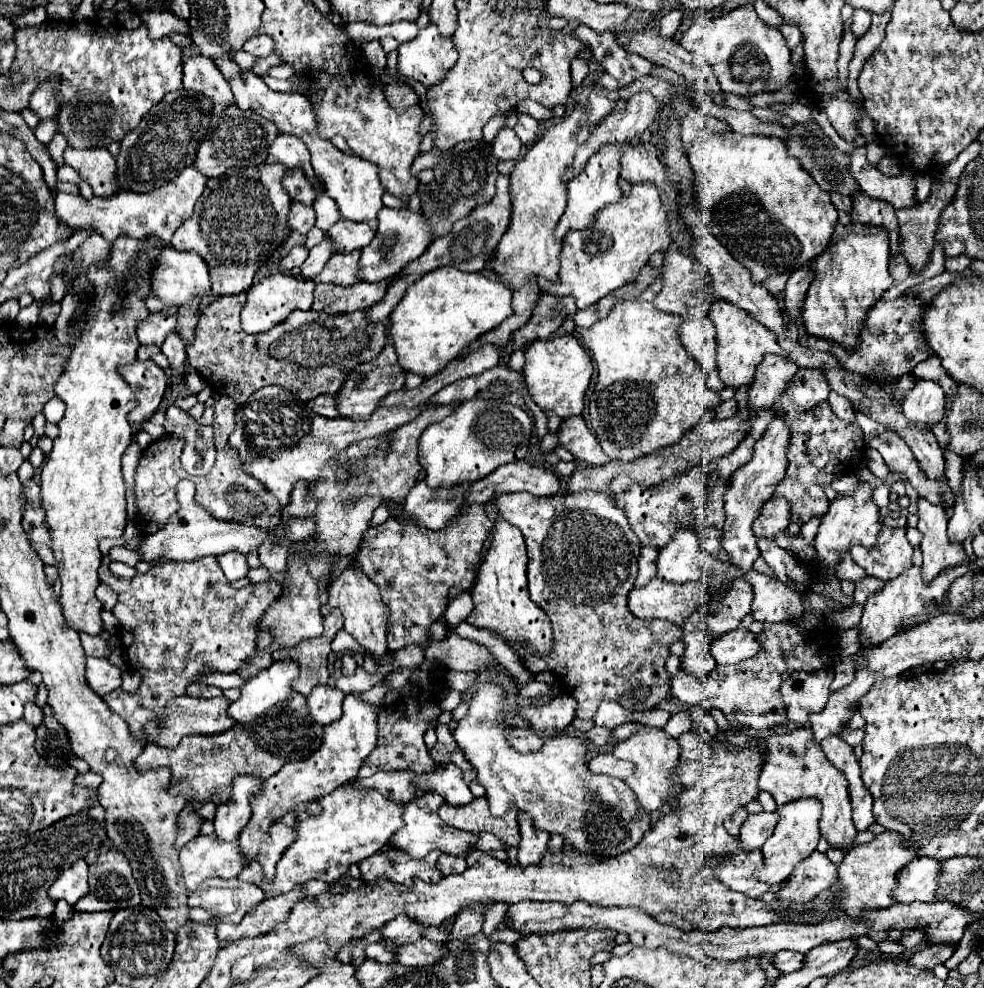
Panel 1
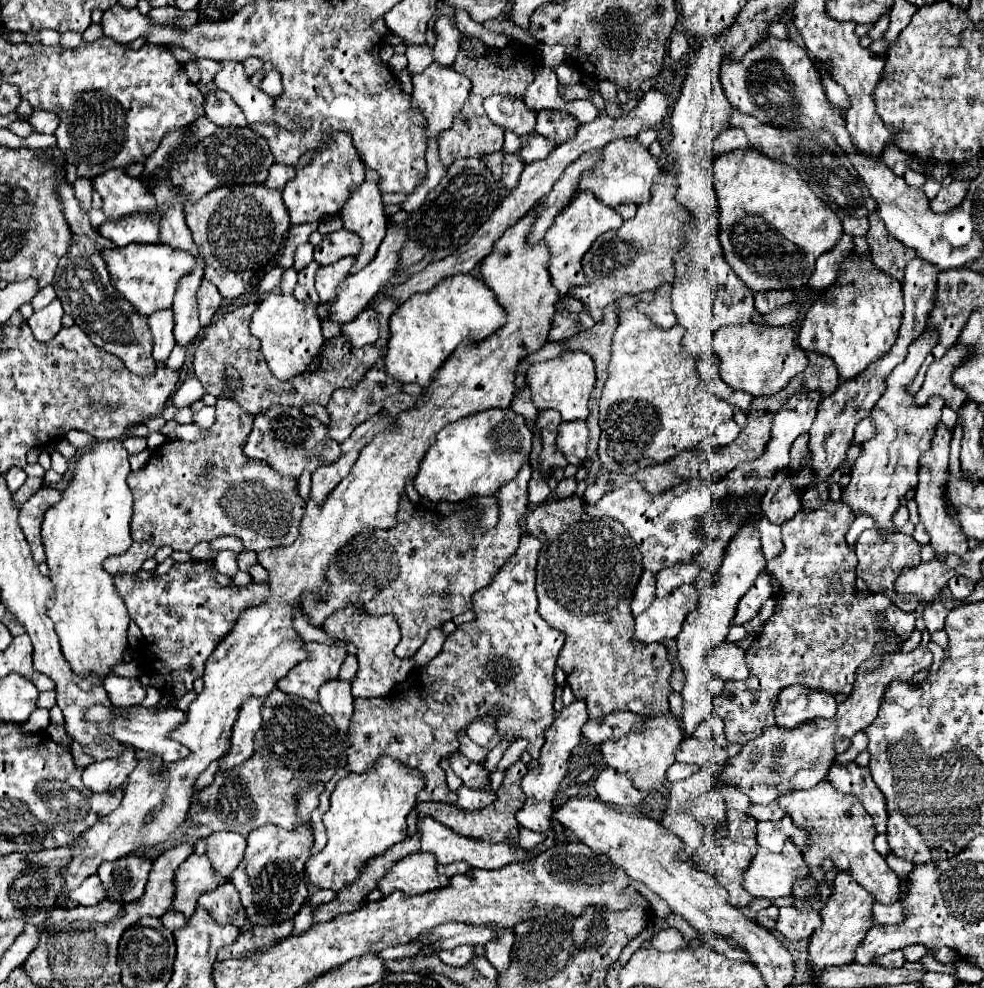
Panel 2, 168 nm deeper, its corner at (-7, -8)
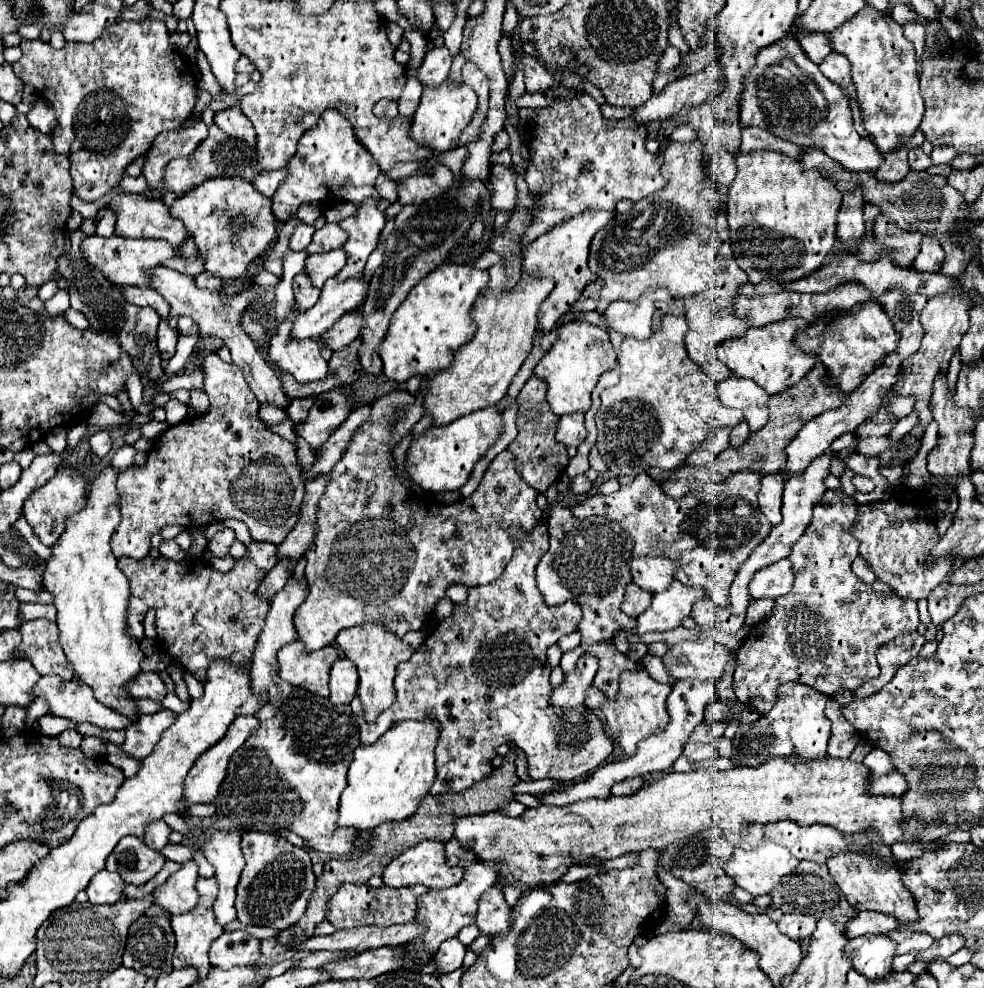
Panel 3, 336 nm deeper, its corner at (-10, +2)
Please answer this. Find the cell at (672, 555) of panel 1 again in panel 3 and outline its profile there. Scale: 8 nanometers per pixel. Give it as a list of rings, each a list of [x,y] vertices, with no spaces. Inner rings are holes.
[[[640,557],[630,563],[630,569],[634,573],[634,583],[650,593],[658,593],[674,581],[680,563],[666,557]]]

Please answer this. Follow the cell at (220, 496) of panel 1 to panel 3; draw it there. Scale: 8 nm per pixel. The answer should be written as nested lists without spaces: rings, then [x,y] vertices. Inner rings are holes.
[[[210,353],[204,359],[204,373],[204,393],[210,397],[210,411],[166,429],[148,451],[146,463],[130,465],[118,477],[118,489],[122,493],[122,521],[110,541],[112,555],[116,559],[130,557],[140,561],[146,557],[150,549],[150,537],[160,533],[166,525],[180,525],[182,529],[194,531],[216,521],[238,519],[246,523],[254,541],[280,545],[298,523],[298,513],[306,491],[294,445],[282,435],[270,431],[260,419],[260,405],[236,363],[226,363],[216,353]]]

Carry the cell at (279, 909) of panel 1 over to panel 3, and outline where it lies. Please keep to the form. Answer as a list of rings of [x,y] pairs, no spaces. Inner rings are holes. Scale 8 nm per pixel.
[[[226,931],[210,947],[210,963],[222,969],[230,969],[234,965],[254,965],[258,957],[260,939],[244,931]]]

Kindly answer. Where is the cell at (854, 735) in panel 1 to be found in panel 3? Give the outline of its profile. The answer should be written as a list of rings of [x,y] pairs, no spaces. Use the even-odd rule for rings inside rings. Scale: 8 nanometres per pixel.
[[[834,699],[826,705],[826,717],[832,721],[832,737],[828,741],[828,755],[848,759],[852,749],[860,741],[858,731],[854,731],[854,727],[846,721],[846,717],[840,713],[840,703]]]

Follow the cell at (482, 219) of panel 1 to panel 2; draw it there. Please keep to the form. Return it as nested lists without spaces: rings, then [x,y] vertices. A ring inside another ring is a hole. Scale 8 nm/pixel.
[[[369,307],[355,317],[353,321],[343,325],[343,337],[353,345],[353,347],[363,347],[369,343],[375,343],[379,337],[379,323],[377,323],[377,315],[375,311],[371,311]]]

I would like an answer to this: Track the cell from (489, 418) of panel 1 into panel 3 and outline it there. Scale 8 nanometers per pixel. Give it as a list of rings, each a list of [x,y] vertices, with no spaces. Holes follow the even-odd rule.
[[[484,407],[474,413],[442,425],[442,429],[428,429],[410,443],[406,453],[406,471],[426,491],[458,491],[470,477],[474,465],[504,433],[504,419],[498,407]]]

